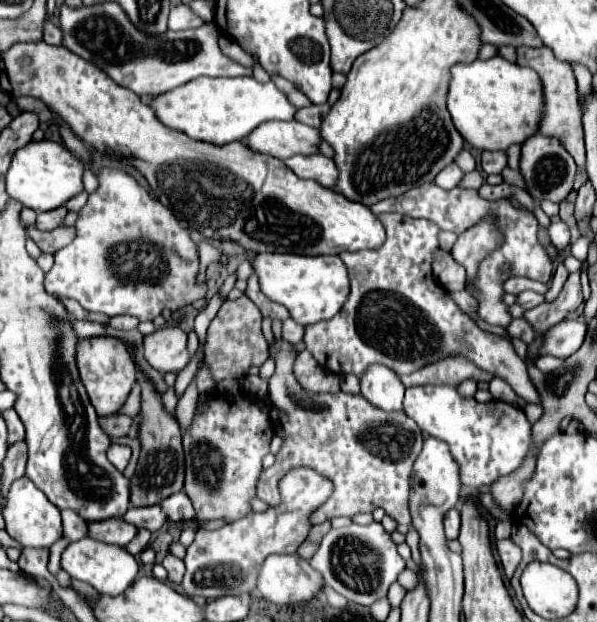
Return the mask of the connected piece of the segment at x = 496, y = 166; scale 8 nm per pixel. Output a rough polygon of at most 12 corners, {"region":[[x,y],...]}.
{"region":[[483,152],[485,172],[501,172],[507,166],[505,152]]}

